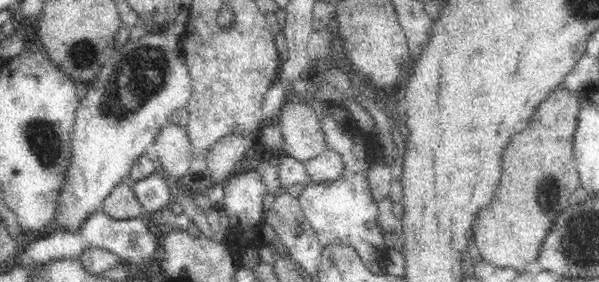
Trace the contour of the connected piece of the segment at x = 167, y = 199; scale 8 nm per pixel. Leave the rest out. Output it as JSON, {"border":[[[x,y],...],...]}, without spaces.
{"border":[[[158,171],[152,172],[143,180],[133,182],[132,187],[144,210],[152,213],[170,206],[170,202],[174,200],[171,195],[171,186]]]}

